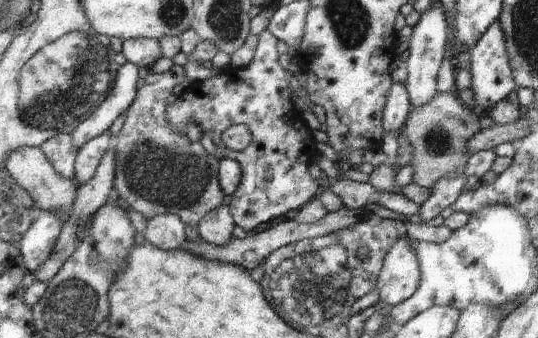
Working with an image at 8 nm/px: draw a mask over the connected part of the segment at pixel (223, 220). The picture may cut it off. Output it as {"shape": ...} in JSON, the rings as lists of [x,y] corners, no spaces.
{"shape":[[[223,205],[202,220],[198,232],[208,243],[225,246],[234,237],[237,225],[230,205]]]}

